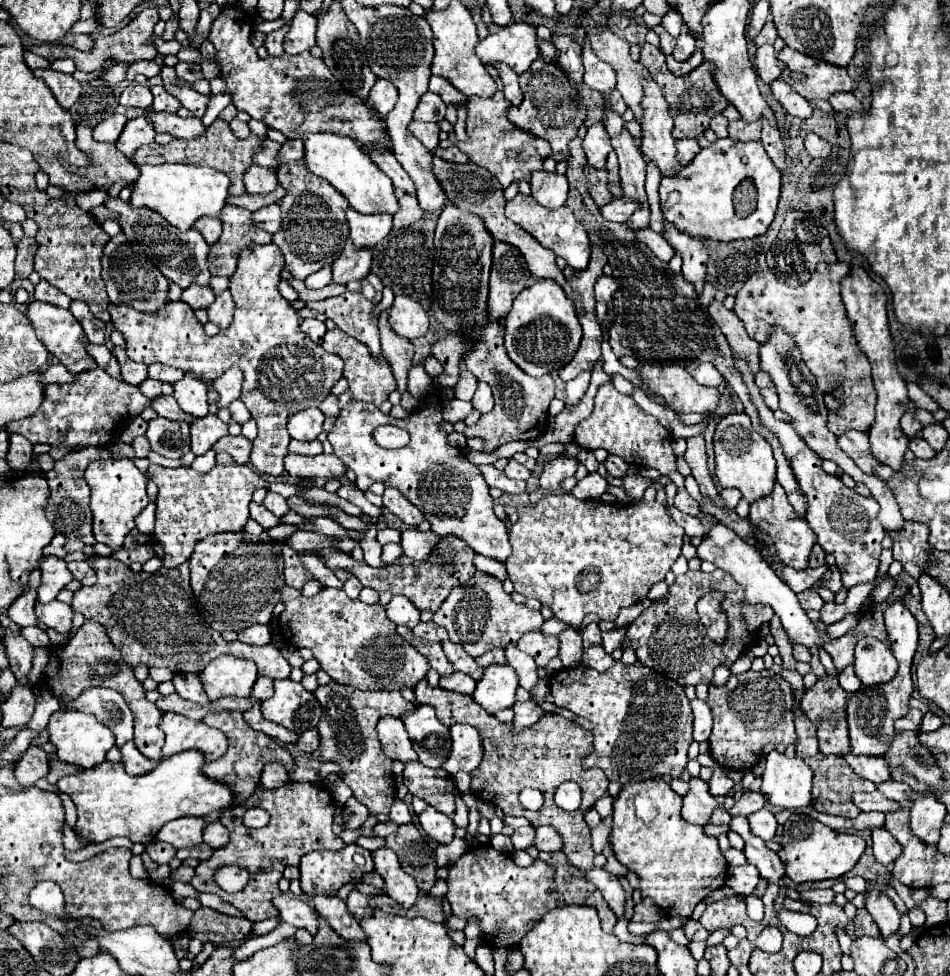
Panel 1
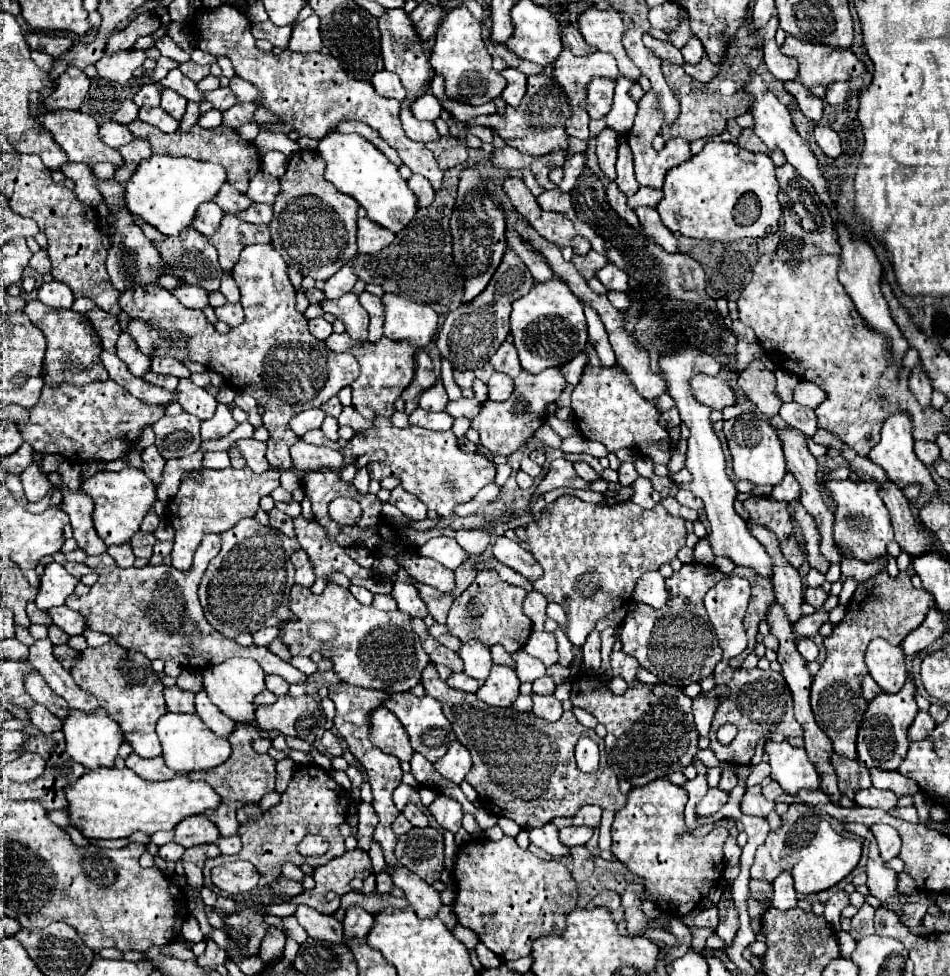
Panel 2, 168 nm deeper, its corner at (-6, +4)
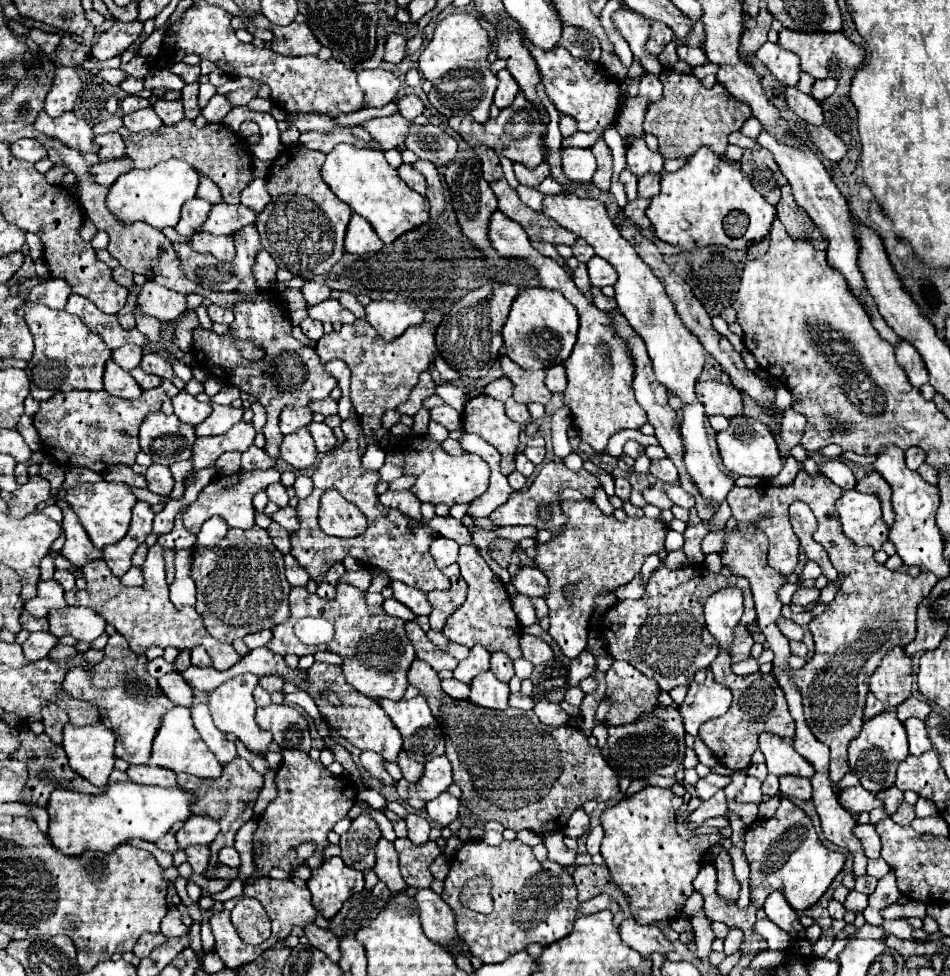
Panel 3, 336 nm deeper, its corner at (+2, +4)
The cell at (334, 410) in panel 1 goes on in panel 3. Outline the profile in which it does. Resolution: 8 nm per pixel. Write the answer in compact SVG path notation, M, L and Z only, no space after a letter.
M324 398L324 400L318 400L318 402L310 402L308 408L312 412L320 412L324 416L332 416L332 414L338 414L338 404L332 400L332 398Z

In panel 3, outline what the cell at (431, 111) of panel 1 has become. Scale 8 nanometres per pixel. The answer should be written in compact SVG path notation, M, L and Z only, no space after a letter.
M406 94L406 96L402 96L402 98L398 100L398 110L400 110L400 114L402 114L406 120L412 122L416 116L422 114L424 104L422 104L422 100L420 100L418 96Z

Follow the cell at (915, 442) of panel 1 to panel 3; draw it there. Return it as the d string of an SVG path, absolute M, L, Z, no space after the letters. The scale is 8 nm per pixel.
M908 448L906 450L906 466L910 468L910 470L918 470L918 466L924 462L924 452L922 452L922 448Z

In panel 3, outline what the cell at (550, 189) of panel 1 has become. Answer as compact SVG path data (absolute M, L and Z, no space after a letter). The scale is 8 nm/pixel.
M564 148L562 168L570 180L590 182L596 172L596 160L588 148Z

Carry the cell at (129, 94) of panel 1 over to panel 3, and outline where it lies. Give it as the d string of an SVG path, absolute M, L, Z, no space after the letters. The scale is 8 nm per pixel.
M126 96L122 102L120 102L120 108L124 114L130 114L130 112L136 112L140 108L148 108L150 102L146 98L140 98L140 96Z

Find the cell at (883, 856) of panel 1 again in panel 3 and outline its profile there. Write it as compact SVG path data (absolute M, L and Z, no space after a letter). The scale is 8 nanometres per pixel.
M856 824L854 836L860 840L862 850L868 858L880 858L880 838L872 824Z

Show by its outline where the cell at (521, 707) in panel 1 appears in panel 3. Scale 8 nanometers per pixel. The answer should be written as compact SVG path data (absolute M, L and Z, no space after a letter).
M538 700L534 706L534 712L544 724L550 724L550 726L568 724L568 714L558 704L554 704L550 700Z

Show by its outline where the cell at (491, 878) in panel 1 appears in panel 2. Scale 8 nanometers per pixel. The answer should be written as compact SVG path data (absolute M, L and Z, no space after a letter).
M504 836L498 842L482 840L470 842L458 850L458 860L454 866L454 884L456 884L456 900L454 914L458 922L470 930L474 930L484 946L488 946L502 960L516 960L528 956L532 950L532 940L558 934L566 926L568 912L576 906L578 888L570 870L558 860L540 860L530 850L518 848L516 840Z

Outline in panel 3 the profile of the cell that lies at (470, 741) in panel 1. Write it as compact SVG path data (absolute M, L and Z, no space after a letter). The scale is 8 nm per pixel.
M438 756L426 762L424 776L418 782L406 782L404 778L396 782L398 796L416 810L422 810L426 802L446 792L452 784L452 766L446 756Z

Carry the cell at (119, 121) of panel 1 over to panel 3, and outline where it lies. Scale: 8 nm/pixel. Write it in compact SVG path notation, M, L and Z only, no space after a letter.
M102 134L102 136L96 136L94 138L94 144L98 144L98 156L100 156L100 162L106 162L106 160L116 160L116 158L122 158L124 156L124 140L120 134Z

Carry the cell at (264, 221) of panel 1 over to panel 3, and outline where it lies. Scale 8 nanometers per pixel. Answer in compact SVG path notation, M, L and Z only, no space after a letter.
M214 204L206 222L200 226L200 230L214 236L228 236L228 234L234 234L238 228L252 224L254 220L256 220L256 214L242 204L238 206Z

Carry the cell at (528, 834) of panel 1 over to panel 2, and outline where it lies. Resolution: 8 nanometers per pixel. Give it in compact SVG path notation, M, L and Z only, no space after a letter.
M544 824L540 828L530 828L528 836L530 836L530 844L542 848L544 852L548 852L552 856L564 856L564 854L570 852L566 846L560 844L558 828L554 824Z

